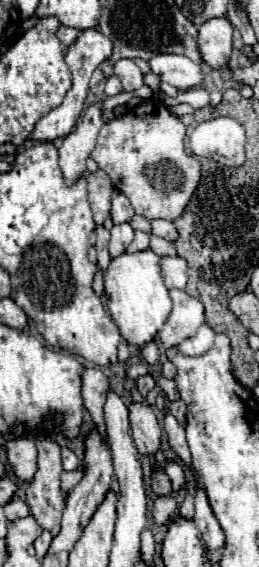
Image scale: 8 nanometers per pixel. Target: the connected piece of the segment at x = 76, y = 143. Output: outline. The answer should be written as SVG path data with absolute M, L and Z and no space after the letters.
M92 104L84 110L72 134L68 134L58 148L58 166L62 170L66 186L76 184L86 172L86 158L94 150L98 132L102 128L102 104Z

